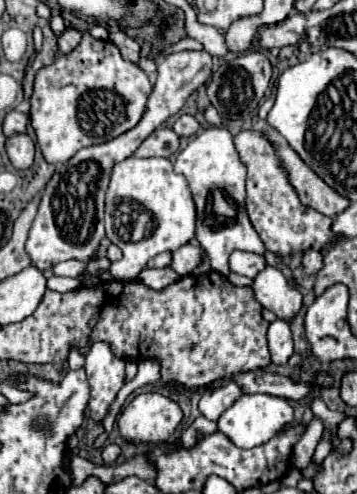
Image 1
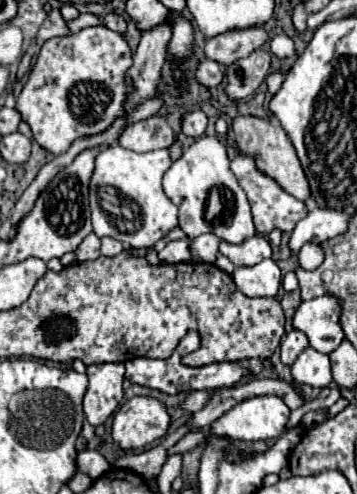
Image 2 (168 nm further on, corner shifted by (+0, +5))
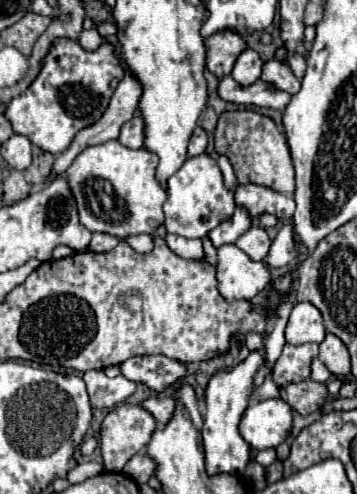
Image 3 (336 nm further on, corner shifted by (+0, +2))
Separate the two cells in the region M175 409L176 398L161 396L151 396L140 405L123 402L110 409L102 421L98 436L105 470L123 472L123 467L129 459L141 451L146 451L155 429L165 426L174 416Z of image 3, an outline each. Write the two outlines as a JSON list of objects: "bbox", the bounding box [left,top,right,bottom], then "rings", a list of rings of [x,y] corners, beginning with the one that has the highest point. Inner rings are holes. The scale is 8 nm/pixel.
[{"bbox":[142,396,177,427],"rings":[[[151,396],[142,403],[142,407],[154,416],[158,427],[163,427],[174,416],[177,409],[176,398]]]},{"bbox":[98,402,158,473],"rings":[[[123,402],[115,406],[115,408],[110,409],[102,421],[98,436],[105,470],[115,473],[123,472],[123,467],[126,466],[129,459],[141,453],[141,451],[146,451],[148,443],[157,428],[158,426],[154,416],[150,415],[142,407],[142,404],[133,405]]]}]

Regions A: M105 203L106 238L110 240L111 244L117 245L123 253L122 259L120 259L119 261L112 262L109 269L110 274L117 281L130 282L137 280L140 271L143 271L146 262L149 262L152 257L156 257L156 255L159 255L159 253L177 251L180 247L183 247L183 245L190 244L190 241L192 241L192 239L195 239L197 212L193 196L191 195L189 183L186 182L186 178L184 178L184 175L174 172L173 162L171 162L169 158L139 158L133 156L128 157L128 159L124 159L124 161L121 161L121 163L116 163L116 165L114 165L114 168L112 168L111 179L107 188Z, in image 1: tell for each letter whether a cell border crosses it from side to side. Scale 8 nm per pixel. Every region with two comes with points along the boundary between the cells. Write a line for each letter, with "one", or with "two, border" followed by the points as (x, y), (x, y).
A: one

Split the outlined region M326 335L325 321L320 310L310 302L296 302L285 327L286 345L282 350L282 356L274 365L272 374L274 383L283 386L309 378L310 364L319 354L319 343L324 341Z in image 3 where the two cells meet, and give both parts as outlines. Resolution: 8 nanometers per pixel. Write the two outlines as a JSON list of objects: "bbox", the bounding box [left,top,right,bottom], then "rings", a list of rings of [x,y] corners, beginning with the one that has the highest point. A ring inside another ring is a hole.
[{"bbox":[285,302,327,343],"rings":[[[296,302],[285,327],[287,343],[322,343],[327,331],[320,310],[310,302]]]},{"bbox":[272,342,319,386],"rings":[[[286,342],[282,356],[274,365],[272,374],[274,383],[283,386],[309,378],[310,364],[318,354],[319,343],[292,345]]]}]

